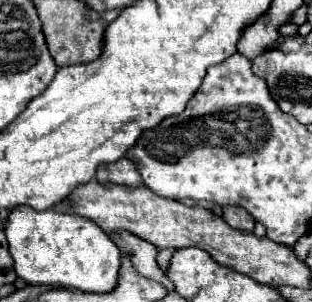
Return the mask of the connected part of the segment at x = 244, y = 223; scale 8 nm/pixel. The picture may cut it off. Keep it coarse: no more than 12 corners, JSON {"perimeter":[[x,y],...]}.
{"perimeter":[[226,207],[222,217],[230,227],[252,233],[254,219],[242,207]]}

